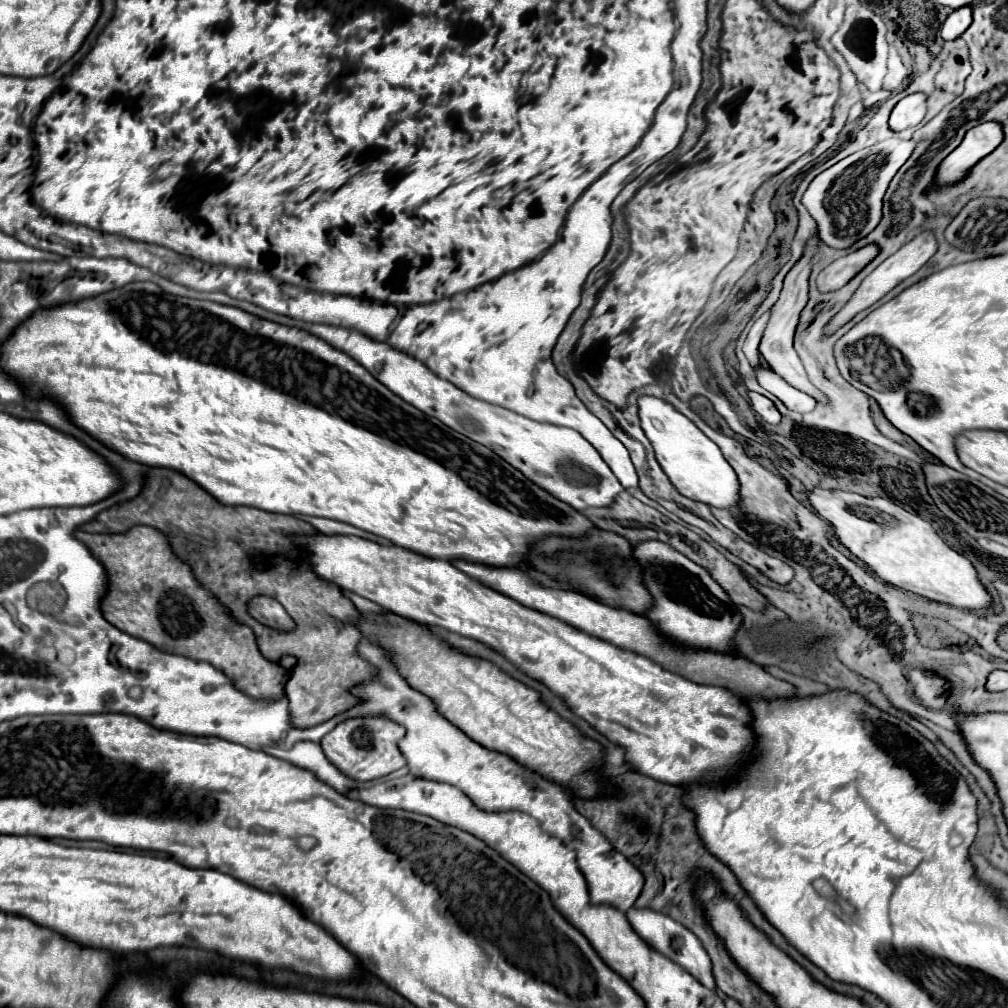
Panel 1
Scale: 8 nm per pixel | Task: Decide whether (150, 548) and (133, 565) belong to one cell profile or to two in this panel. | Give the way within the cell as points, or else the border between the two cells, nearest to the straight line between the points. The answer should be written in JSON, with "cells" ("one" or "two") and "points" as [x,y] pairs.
{"cells":"one","points":[[145,560]]}

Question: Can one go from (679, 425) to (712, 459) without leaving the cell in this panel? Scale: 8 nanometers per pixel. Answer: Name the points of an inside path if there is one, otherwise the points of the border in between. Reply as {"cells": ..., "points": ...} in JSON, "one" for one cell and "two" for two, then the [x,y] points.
{"cells":"one","points":[[693,446]]}

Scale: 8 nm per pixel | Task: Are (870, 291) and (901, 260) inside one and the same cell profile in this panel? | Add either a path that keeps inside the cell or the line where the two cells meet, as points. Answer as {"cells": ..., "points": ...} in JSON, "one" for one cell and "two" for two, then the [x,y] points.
{"cells":"one","points":[[887,278]]}

